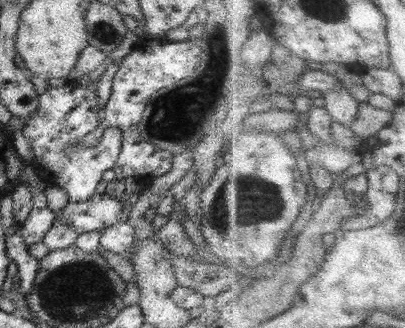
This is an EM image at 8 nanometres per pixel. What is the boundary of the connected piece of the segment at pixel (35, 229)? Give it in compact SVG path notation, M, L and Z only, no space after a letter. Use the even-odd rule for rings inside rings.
M28 187L33 198L33 208L28 218L20 224L22 237L26 247L42 242L45 233L54 225L56 214L49 209L44 191L38 188Z

